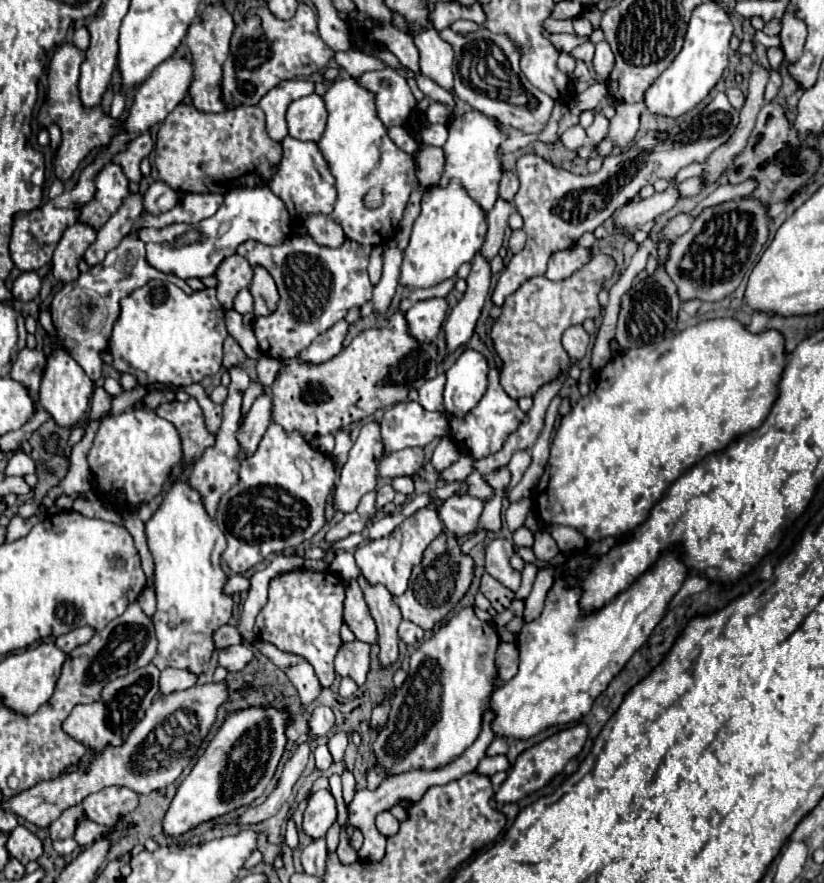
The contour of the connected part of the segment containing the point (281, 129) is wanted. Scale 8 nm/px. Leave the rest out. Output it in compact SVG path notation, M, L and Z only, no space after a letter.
M286 80L272 88L262 100L260 106L266 114L266 130L274 140L284 140L288 136L286 124L286 108L290 102L308 96L314 92L314 82L310 80Z

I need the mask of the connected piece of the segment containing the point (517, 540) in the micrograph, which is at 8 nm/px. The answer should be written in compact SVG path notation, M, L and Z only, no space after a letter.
M522 526L514 532L514 544L516 546L532 546L532 542L534 542L534 534L528 528Z

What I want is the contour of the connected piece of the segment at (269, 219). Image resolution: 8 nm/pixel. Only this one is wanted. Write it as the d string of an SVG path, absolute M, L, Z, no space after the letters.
M236 188L224 194L220 210L200 224L172 224L162 230L144 230L148 262L162 270L172 272L178 278L208 278L216 274L222 260L238 254L236 248L248 240L256 240L268 246L280 246L292 236L292 224L284 202L268 188Z

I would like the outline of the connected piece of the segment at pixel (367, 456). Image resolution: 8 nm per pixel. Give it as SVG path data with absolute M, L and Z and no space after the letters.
M368 422L362 426L358 440L354 442L348 462L342 468L340 482L334 492L334 510L344 514L354 512L360 498L376 490L376 470L378 458L382 454L380 426L378 422Z

